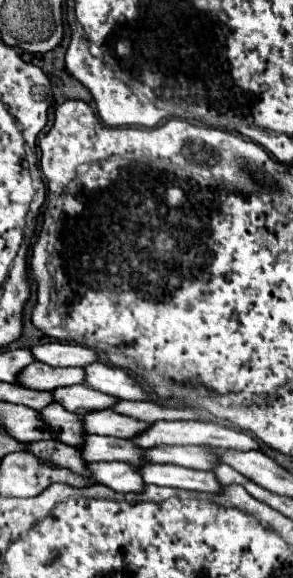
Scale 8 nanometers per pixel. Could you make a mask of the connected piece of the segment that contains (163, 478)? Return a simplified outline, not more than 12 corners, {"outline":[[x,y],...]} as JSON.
{"outline":[[146,464],[146,484],[194,492],[222,492],[214,472]]}

